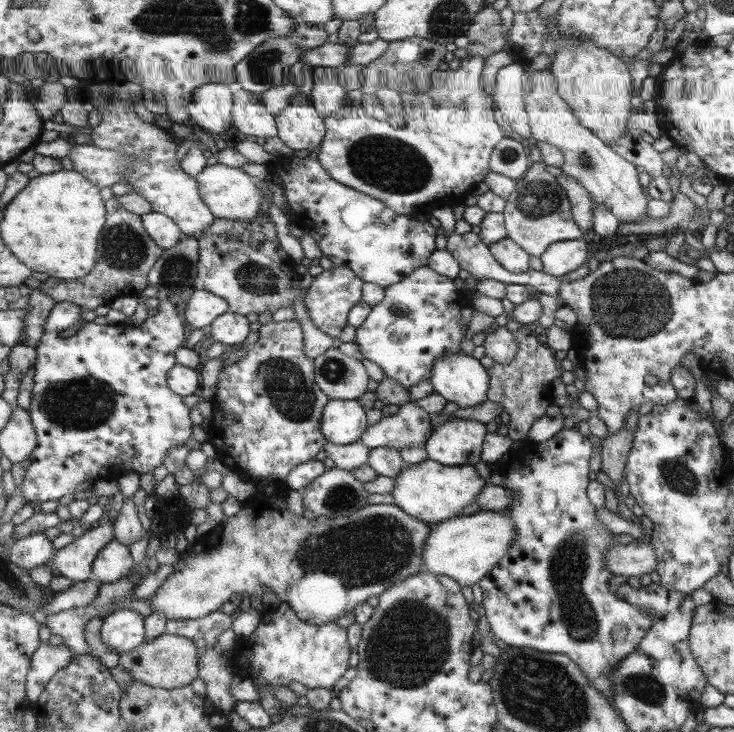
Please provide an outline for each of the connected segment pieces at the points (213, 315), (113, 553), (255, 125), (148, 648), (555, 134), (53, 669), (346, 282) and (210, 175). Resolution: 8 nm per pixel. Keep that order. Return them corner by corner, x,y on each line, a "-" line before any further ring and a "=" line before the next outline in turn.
194,289
188,299
184,317
192,328
207,329
210,324
229,310
226,299
205,289
=
113,540
101,550
94,562
93,577
104,584
127,577
132,568
132,560
127,545
=
237,82
228,87
232,94
230,124
254,138
276,136
274,116
262,104
261,94
244,91
=
161,633
153,640
144,640
141,645
127,653
118,654
118,665
128,672
135,681
146,683
147,686
163,687
165,690
187,686
198,677
199,652
191,639
=
515,60
522,66
524,72
524,109
528,116
528,125
532,137
541,143
546,143
562,153
564,158
561,171
575,178
588,192
595,204
601,203
621,222
635,222
646,216
646,198
638,181
638,168
634,163
627,162
608,144
599,139
587,127
578,121
570,106
559,96
557,82
549,69
527,74
530,62
=
47,641
42,642
32,658
32,667
26,684
27,698
31,702
37,702
51,679
65,668
74,656
71,648
64,642
58,646
51,646
=
333,266
312,278
303,299
308,317
321,332
332,339
347,325
346,316
362,298
362,279
347,267
=
224,164
205,165
203,171
194,177
198,183
198,193
214,218
244,220
253,218
259,210
259,190
251,184
251,178
239,168
229,168

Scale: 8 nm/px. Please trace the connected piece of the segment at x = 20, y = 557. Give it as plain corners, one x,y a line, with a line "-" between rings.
44,533
20,538
9,549
11,560
27,570
47,564
54,558
55,550
53,542

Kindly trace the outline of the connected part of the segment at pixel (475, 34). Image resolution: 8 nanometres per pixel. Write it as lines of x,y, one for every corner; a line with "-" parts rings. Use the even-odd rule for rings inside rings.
483,7
483,10
475,14
475,20
469,26
467,37
469,44
464,48
466,54
487,58
499,52
505,44
499,14
493,8

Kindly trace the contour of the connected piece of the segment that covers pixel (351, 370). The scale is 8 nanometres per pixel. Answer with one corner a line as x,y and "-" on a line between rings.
328,348
315,357
315,383
328,400
356,400
367,387
366,368
353,357
343,356
339,349

